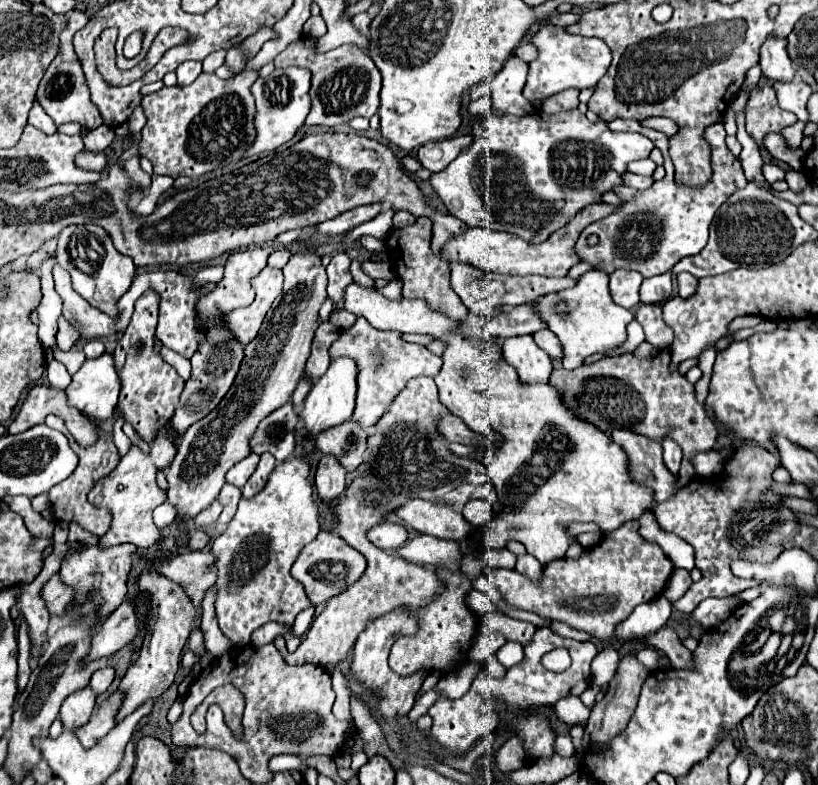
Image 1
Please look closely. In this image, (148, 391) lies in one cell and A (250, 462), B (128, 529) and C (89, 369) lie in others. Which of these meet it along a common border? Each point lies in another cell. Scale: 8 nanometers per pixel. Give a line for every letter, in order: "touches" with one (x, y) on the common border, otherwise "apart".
A: apart
B: touches (157, 432)
C: touches (118, 379)

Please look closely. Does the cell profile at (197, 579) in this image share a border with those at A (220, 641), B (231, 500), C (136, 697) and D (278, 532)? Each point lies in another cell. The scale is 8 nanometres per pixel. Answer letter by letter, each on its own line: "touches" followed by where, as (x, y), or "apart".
A: touches (204, 598)
B: apart
C: touches (180, 587)
D: touches (213, 565)

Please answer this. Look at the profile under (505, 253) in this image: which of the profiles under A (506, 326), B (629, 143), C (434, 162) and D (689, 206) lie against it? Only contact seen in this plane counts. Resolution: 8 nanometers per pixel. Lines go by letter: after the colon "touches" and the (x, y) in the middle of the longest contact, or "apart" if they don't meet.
A: apart
B: touches (529, 240)
C: apart
D: touches (584, 228)

